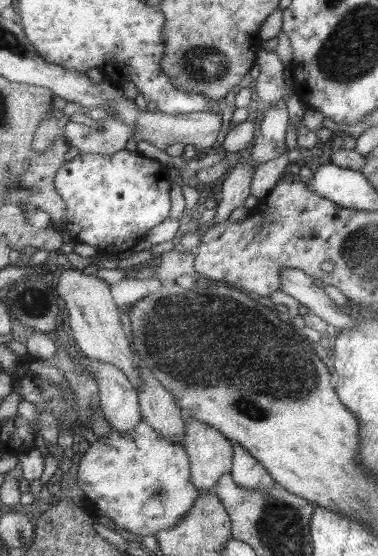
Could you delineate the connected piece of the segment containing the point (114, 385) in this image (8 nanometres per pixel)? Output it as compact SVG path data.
M92 361L91 366L99 385L99 408L104 420L118 432L130 432L142 419L135 386L115 365Z

